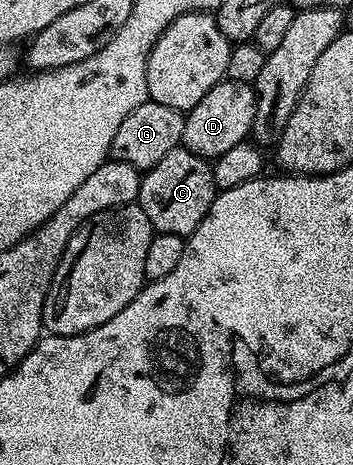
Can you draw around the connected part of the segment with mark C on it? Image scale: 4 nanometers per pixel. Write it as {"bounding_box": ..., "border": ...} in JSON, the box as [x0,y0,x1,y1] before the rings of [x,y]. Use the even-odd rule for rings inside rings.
{"bounding_box":[138,147,217,238],"border":[[[177,147],[141,176],[138,204],[146,211],[146,219],[150,219],[156,233],[173,233],[187,238],[210,211],[217,192],[211,164],[189,149]]]}

